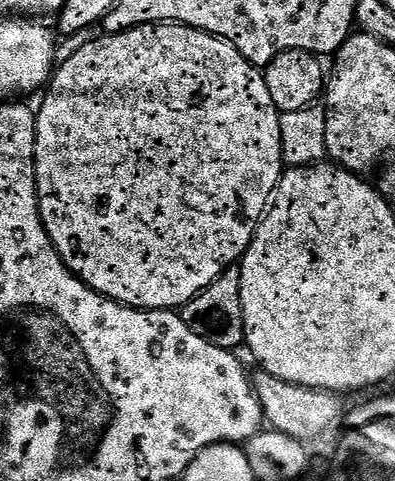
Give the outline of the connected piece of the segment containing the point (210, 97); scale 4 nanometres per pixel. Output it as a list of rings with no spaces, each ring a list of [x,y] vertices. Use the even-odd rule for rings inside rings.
[[[167,23],[139,25],[124,33],[99,36],[78,46],[65,61],[63,58],[59,62],[43,90],[44,102],[35,110],[36,194],[40,200],[40,220],[70,272],[85,281],[90,289],[132,309],[176,311],[210,287],[218,275],[233,268],[250,247],[260,220],[268,212],[280,174],[286,168],[282,155],[281,112],[274,99],[270,99],[263,72],[220,37],[191,29],[188,25]]]

